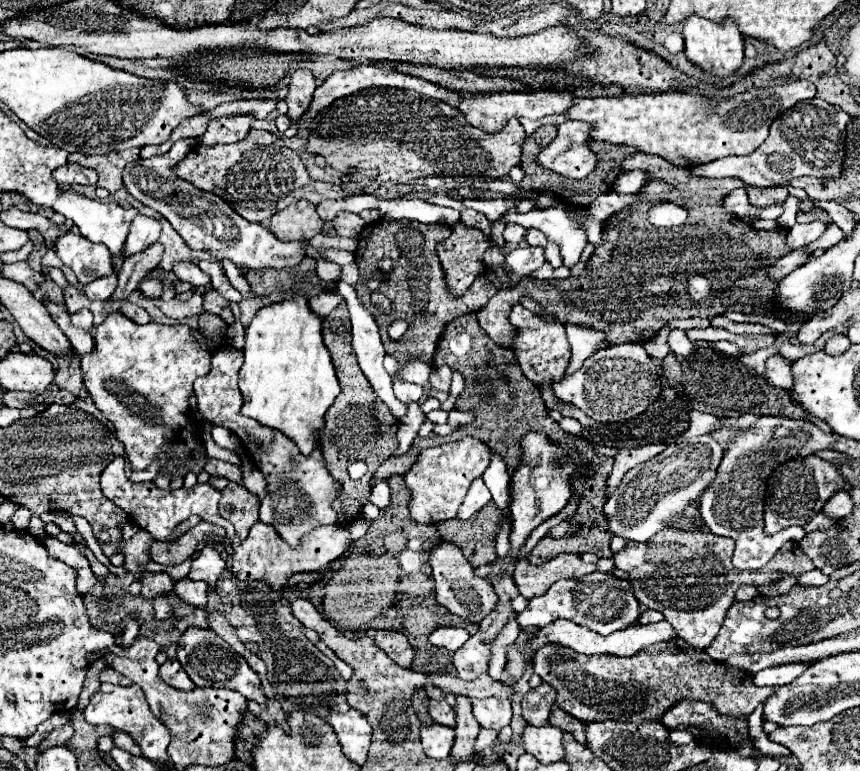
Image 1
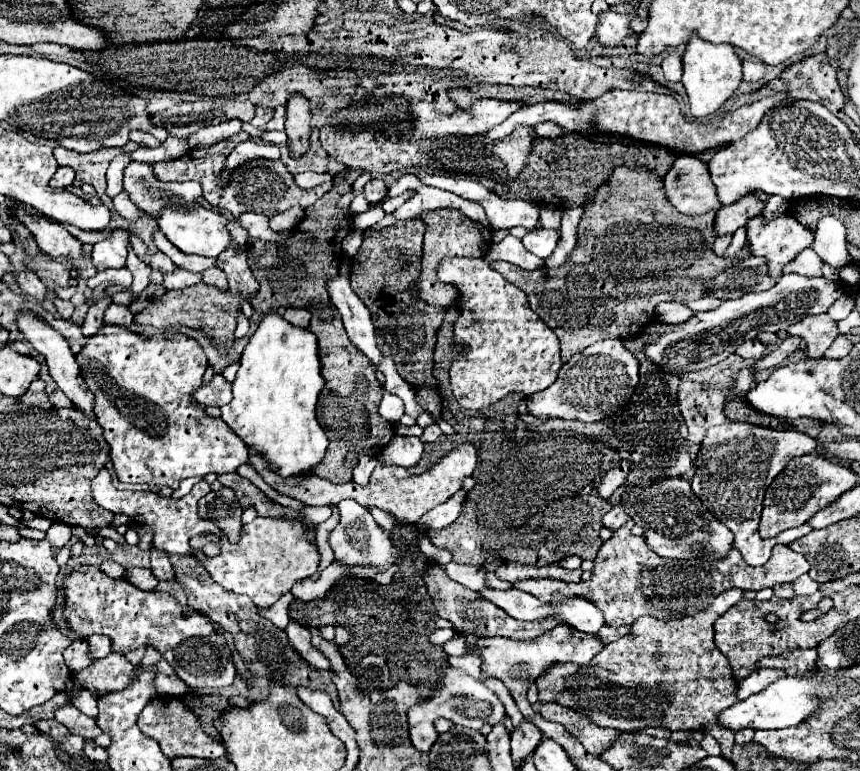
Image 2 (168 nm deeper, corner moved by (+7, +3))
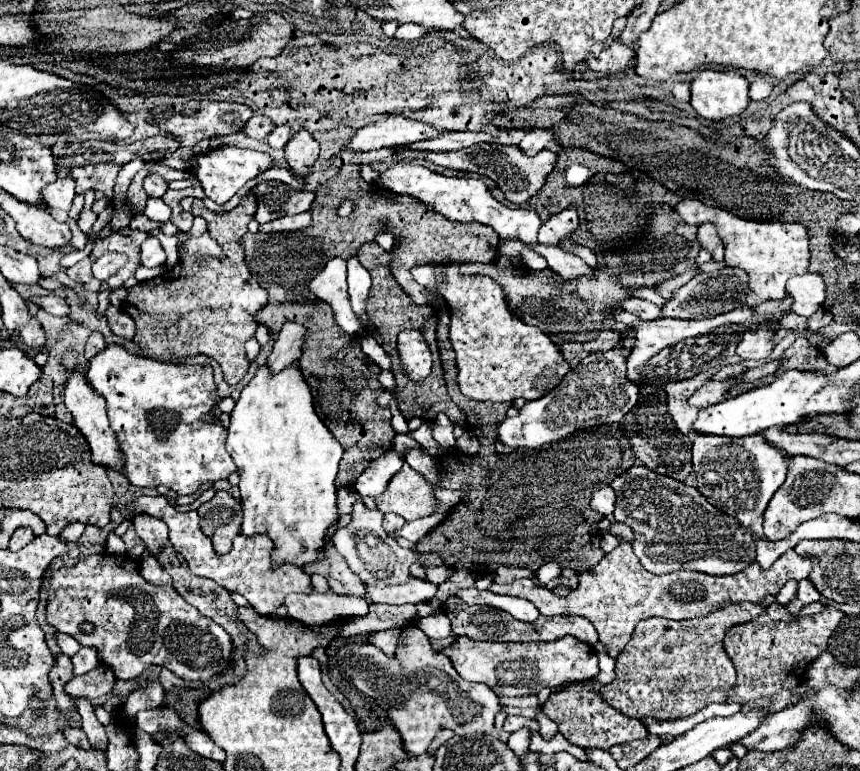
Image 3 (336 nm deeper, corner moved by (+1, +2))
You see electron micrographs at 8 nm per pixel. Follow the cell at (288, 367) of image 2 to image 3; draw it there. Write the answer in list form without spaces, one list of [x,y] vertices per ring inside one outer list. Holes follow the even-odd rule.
[[[265,364],[257,366],[255,376],[241,390],[241,398],[231,412],[231,424],[227,432],[227,452],[235,460],[237,472],[241,474],[241,533],[253,536],[263,532],[271,536],[271,540],[275,542],[275,562],[303,566],[305,562],[319,560],[321,550],[325,548],[327,530],[339,518],[335,508],[337,488],[333,482],[343,448],[337,438],[327,430],[327,426],[319,420],[313,408],[311,388],[307,386],[307,382],[303,382],[303,372],[299,370],[299,366],[291,364],[279,374],[269,370]]]

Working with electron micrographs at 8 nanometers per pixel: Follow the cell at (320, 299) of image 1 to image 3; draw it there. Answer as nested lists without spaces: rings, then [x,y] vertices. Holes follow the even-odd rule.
[[[285,322],[283,324],[283,328],[279,332],[279,338],[275,340],[273,352],[267,358],[267,364],[271,366],[273,372],[279,372],[285,366],[299,360],[305,336],[307,336],[307,328],[303,324],[295,324],[295,322]]]

